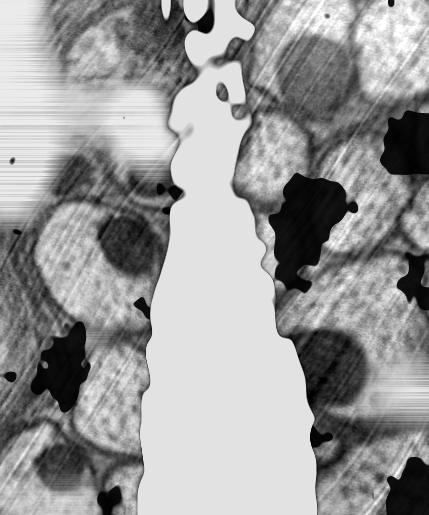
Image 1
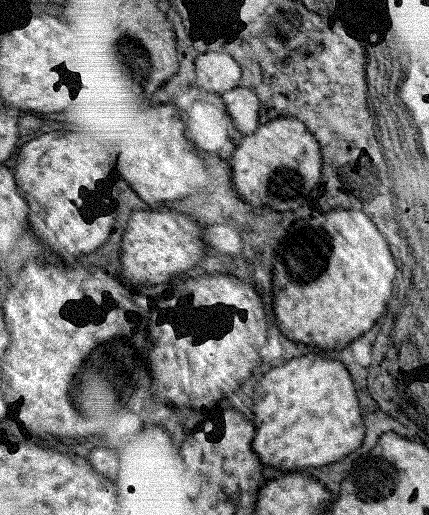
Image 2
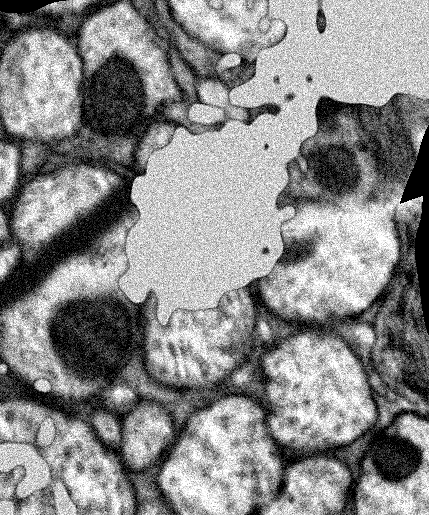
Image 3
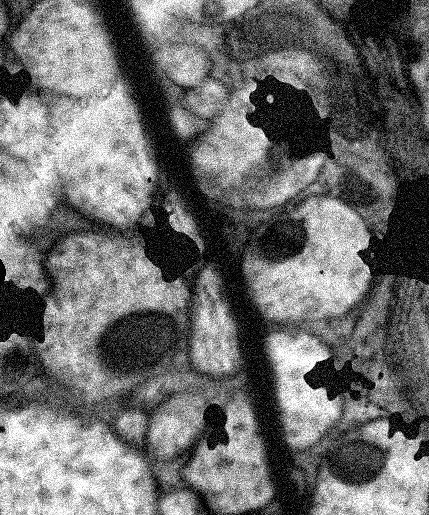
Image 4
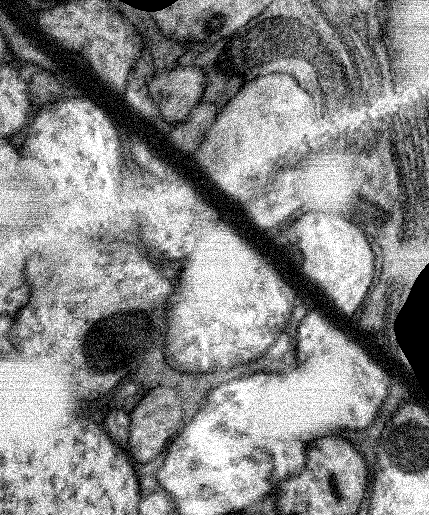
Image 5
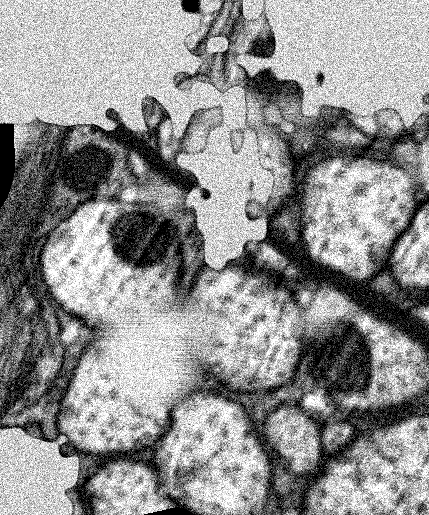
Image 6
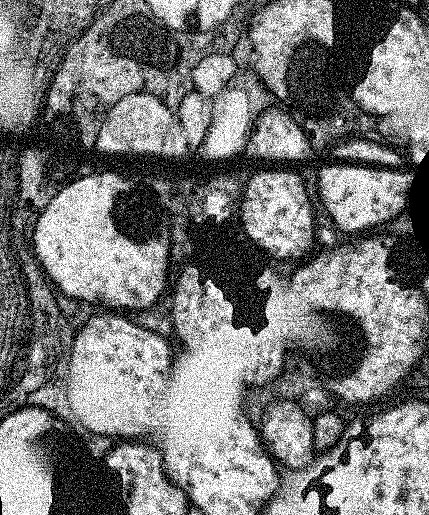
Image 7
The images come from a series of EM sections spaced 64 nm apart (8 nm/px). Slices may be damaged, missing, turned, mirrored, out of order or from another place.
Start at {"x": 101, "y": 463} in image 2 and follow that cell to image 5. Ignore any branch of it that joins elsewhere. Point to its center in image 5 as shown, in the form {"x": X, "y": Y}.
{"x": 116, "y": 425}

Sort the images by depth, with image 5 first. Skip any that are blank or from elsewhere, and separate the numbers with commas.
5, 4, 7, 3, 1, 2, 6

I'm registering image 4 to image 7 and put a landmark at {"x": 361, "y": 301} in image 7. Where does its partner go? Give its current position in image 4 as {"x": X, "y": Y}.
{"x": 108, "y": 305}

